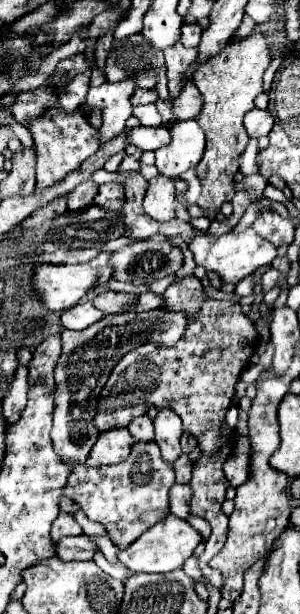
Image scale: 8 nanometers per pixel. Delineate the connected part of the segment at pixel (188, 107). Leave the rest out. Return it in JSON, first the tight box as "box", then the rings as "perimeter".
{"box":[174,84,204,120],"perimeter":[[[190,84],[188,88],[184,88],[184,92],[180,94],[180,100],[176,100],[176,108],[174,108],[174,118],[176,120],[192,120],[200,114],[204,104],[202,94],[198,92],[198,88],[194,84]]]}

